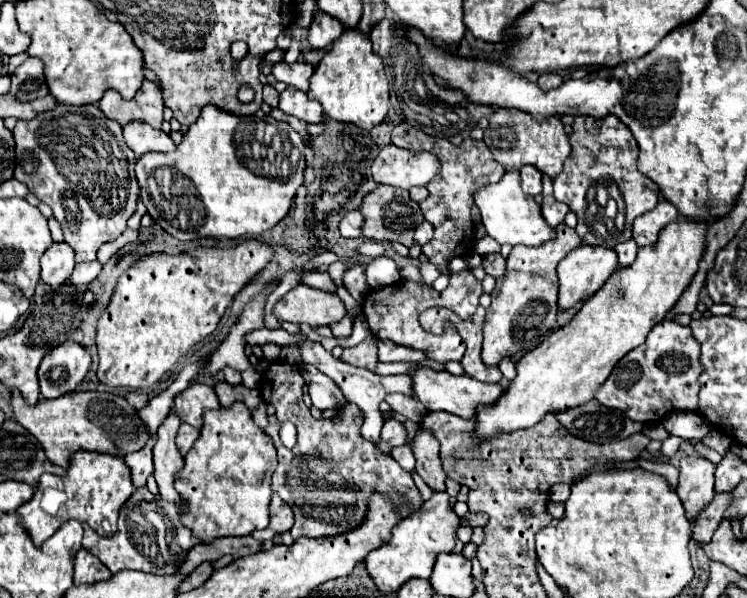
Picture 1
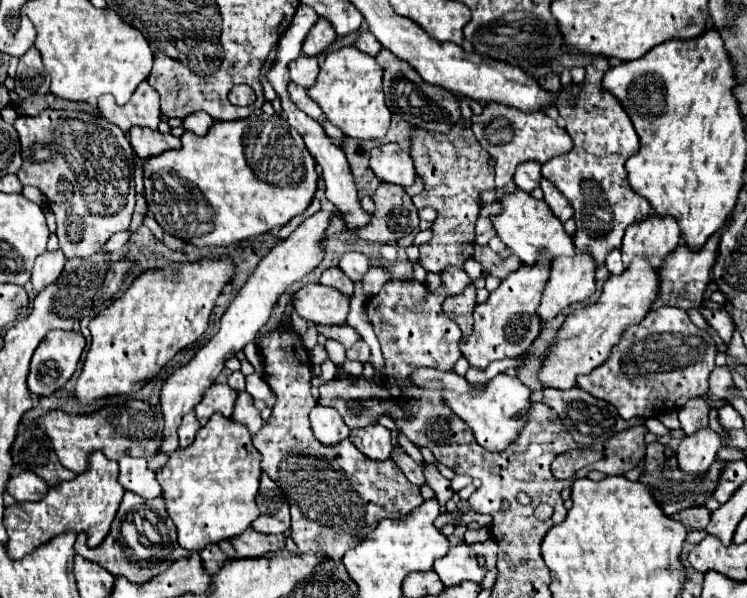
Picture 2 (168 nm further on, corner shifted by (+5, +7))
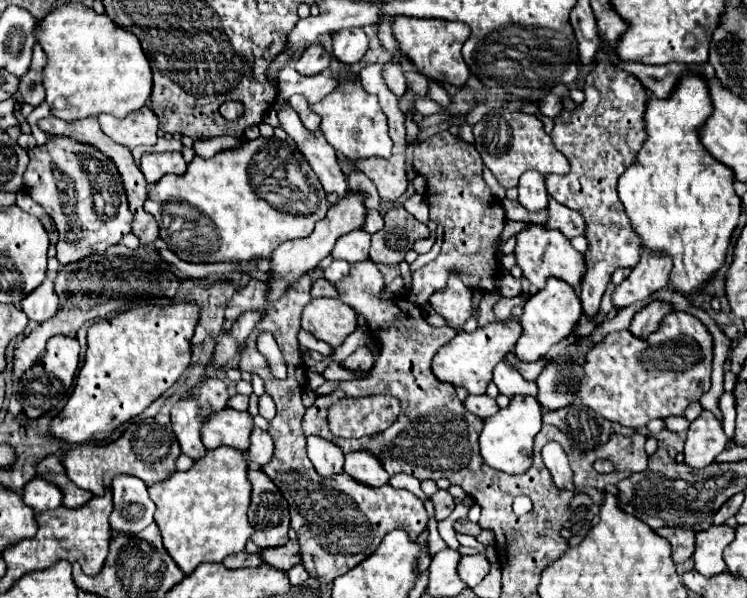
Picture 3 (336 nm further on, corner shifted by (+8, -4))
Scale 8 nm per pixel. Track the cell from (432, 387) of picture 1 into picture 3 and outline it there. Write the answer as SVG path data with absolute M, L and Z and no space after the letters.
M530 395L512 397L506 409L500 409L496 415L484 421L484 429L480 433L480 453L484 461L498 471L522 475L522 471L528 471L528 467L532 465L534 437L538 435L540 427L542 427L542 407L536 401L536 397Z

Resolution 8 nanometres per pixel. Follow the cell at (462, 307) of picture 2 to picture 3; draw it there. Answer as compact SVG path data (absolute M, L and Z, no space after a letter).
M452 271L446 287L430 297L430 305L448 321L448 325L460 327L470 317L472 291L460 281L458 273Z

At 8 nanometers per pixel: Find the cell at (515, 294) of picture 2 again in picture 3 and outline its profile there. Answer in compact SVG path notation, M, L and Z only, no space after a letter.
M496 321L488 327L478 327L474 333L458 333L450 343L440 347L440 351L432 359L432 371L436 379L442 379L442 383L450 383L454 387L464 387L470 395L484 395L486 385L492 381L494 367L504 361L504 357L512 351L516 345L516 339L520 337L522 327L520 321Z

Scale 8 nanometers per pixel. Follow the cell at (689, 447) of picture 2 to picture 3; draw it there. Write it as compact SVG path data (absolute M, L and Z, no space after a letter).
M702 411L702 415L690 423L684 447L684 463L690 467L706 467L726 449L726 443L728 437L720 421L710 411Z

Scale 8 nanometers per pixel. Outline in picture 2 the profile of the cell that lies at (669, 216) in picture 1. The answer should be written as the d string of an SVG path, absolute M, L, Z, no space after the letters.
M651 214L639 224L631 224L623 236L623 264L629 266L633 256L647 256L653 266L659 266L669 252L679 244L679 224L671 216Z

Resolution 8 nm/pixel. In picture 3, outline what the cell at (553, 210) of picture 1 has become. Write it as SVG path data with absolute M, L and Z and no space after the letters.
M550 199L548 213L550 213L550 221L546 223L548 229L558 229L568 239L578 237L578 235L584 235L586 223L584 223L584 217L578 215L576 211L572 211L572 209L560 205L558 201Z

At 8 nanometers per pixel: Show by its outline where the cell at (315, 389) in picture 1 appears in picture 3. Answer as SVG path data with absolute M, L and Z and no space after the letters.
M310 435L308 437L308 457L310 457L314 469L318 471L318 475L332 477L332 475L342 473L344 453L332 441L326 441L322 437Z

